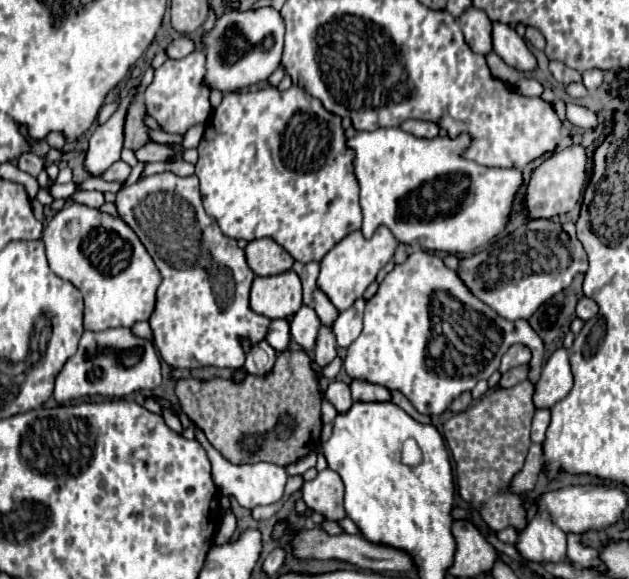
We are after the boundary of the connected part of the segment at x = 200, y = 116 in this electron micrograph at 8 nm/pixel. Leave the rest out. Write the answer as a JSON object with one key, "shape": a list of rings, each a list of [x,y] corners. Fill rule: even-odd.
{"shape":[[[194,51],[180,61],[168,59],[160,69],[156,69],[154,81],[144,91],[144,99],[148,115],[152,115],[160,123],[162,131],[184,133],[188,127],[204,123],[208,119],[212,107],[208,99],[210,87],[204,81],[204,73],[206,73],[204,51]]]}

